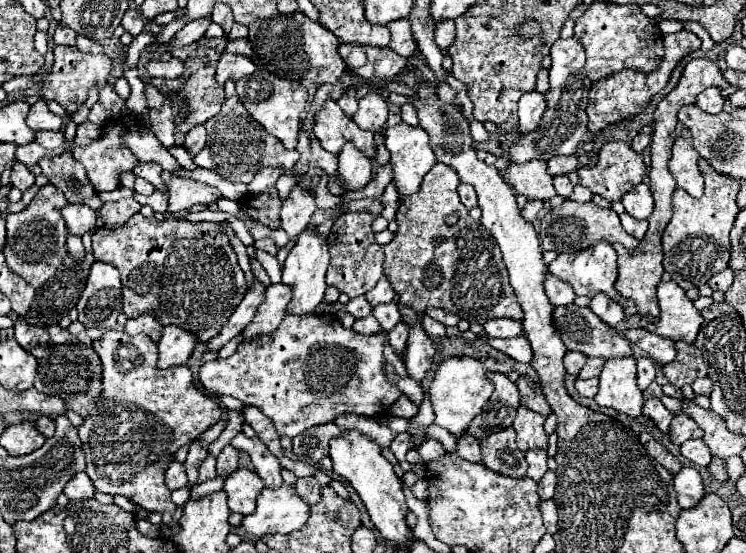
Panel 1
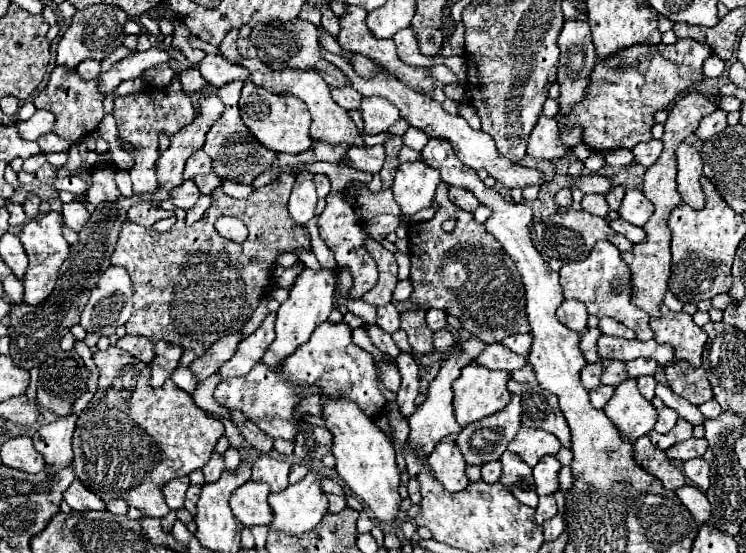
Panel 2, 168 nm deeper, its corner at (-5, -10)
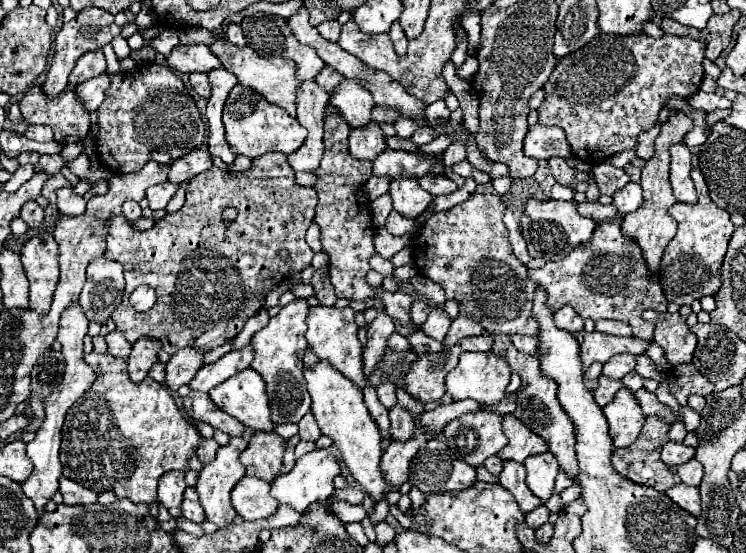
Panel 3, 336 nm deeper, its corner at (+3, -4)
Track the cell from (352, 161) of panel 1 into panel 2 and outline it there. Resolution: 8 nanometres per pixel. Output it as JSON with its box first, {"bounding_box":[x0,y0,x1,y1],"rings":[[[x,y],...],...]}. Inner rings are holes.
{"bounding_box":[346,146,384,174],"rings":[[[352,146],[346,152],[346,160],[348,166],[360,172],[370,172],[370,174],[378,174],[378,170],[384,164],[384,148],[382,146]]]}

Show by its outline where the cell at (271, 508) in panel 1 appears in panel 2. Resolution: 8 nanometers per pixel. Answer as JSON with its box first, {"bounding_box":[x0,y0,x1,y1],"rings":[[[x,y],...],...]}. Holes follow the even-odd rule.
{"bounding_box":[268,472,328,536],"rings":[[[316,472],[306,474],[304,480],[290,484],[282,492],[272,492],[268,504],[274,512],[268,530],[284,532],[288,536],[300,536],[314,530],[328,508]]]}

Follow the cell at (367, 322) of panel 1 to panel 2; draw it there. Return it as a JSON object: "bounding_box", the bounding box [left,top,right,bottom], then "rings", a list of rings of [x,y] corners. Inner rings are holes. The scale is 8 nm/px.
{"bounding_box":[376,356,402,392],"rings":[[[388,356],[380,358],[376,364],[378,364],[378,370],[380,370],[380,380],[382,380],[382,384],[384,384],[390,392],[398,392],[402,378],[400,378],[400,374],[398,374],[396,364],[394,364]]]}

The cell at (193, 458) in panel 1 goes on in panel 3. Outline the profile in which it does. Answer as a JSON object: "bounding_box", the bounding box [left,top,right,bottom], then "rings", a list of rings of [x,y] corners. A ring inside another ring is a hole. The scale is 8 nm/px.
{"bounding_box":[182,488,206,522],"rings":[[[188,488],[186,494],[184,494],[184,504],[182,504],[182,514],[186,520],[192,520],[192,522],[204,522],[206,520],[206,514],[198,502],[198,494],[194,488]]]}

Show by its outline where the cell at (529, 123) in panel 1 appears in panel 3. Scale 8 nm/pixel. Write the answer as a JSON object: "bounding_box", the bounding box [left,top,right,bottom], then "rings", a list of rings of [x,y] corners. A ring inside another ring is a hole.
{"bounding_box":[524,126,572,160],"rings":[[[530,126],[524,138],[524,154],[536,160],[550,160],[554,156],[568,158],[572,156],[566,134],[558,126]]]}

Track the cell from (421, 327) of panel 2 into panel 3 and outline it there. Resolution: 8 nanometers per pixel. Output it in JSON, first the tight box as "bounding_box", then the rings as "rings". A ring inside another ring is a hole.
{"bounding_box":[314,114,412,324],"rings":[[[328,114],[324,120],[324,158],[320,166],[314,170],[318,176],[314,190],[318,192],[318,206],[314,222],[320,226],[320,242],[322,250],[328,254],[328,274],[338,298],[348,300],[368,300],[380,298],[388,316],[400,320],[402,324],[410,324],[410,304],[412,296],[402,292],[386,292],[376,290],[368,284],[366,274],[370,272],[368,260],[376,254],[374,250],[374,224],[370,216],[370,202],[364,194],[364,184],[372,176],[372,162],[356,160],[348,152],[348,134],[350,126],[340,114]]]}

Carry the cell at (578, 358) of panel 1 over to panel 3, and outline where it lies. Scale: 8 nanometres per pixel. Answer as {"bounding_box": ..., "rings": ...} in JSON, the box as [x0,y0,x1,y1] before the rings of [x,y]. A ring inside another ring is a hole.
{"bounding_box":[584,364,602,390],"rings":[[[592,364],[586,372],[584,372],[584,384],[590,390],[598,388],[598,376],[602,374],[602,364]]]}

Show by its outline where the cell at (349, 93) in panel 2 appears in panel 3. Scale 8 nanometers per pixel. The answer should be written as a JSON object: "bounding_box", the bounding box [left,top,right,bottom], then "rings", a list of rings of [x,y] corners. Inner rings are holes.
{"bounding_box":[314,66,344,92],"rings":[[[324,66],[320,72],[318,72],[318,76],[314,78],[326,92],[332,92],[332,88],[336,86],[336,84],[340,84],[340,80],[344,80],[334,68],[330,68],[330,66]]]}

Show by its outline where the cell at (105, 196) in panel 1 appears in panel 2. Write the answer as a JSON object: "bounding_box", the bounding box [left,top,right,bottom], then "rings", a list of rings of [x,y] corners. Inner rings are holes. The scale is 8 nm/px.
{"bounding_box":[172,180,200,210],"rings":[[[186,180],[182,186],[172,190],[172,202],[182,210],[190,210],[196,204],[198,196],[200,196],[198,188],[196,188],[196,184],[192,180]]]}

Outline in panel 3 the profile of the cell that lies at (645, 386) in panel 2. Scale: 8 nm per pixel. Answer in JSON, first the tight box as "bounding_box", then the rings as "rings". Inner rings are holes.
{"bounding_box":[622,372,644,392],"rings":[[[636,372],[626,374],[626,376],[622,378],[622,382],[624,382],[624,386],[626,386],[630,392],[636,392],[638,388],[642,388],[642,386],[644,386],[644,378],[642,378],[640,374],[636,374]]]}

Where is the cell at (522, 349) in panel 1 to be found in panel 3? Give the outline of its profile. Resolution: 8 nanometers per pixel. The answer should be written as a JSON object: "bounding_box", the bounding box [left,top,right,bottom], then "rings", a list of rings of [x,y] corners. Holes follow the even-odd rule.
{"bounding_box":[404,334,492,404],"rings":[[[488,334],[488,336],[470,336],[464,340],[458,340],[452,348],[436,352],[436,354],[422,354],[416,362],[412,362],[410,370],[406,372],[404,390],[424,404],[426,402],[438,402],[446,392],[445,377],[458,364],[460,352],[466,352],[466,350],[468,352],[490,352],[490,348],[492,348],[492,336]]]}

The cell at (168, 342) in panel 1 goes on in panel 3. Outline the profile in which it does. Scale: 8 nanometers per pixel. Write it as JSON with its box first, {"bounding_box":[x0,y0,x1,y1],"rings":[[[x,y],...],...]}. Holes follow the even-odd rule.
{"bounding_box":[126,338,160,382],"rings":[[[140,338],[132,344],[132,352],[126,360],[132,382],[140,382],[148,376],[150,366],[156,362],[158,350],[160,350],[160,344],[156,344],[156,340],[148,340],[148,338]]]}

